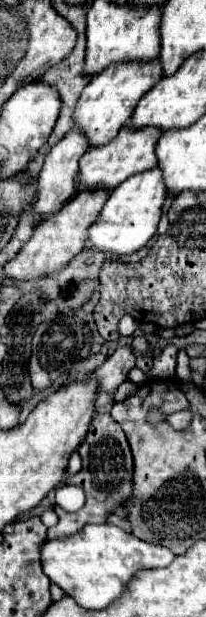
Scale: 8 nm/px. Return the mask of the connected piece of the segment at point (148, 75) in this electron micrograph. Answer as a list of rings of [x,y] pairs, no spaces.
[[[151,60],[149,64],[113,64],[113,68],[105,68],[105,72],[93,76],[83,88],[75,108],[75,126],[85,132],[91,146],[101,146],[113,140],[125,126],[125,120],[129,120],[129,114],[133,114],[137,100],[141,100],[141,96],[149,92],[161,78],[163,76],[161,68],[157,68],[157,60]]]

